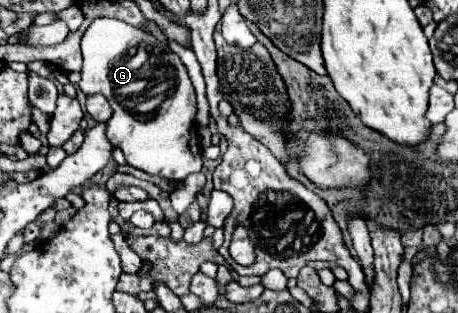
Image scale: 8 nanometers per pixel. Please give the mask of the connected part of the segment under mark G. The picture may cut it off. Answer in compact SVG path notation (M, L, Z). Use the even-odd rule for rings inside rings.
M96 19L82 37L82 81L80 89L84 93L102 93L112 105L112 117L106 123L106 137L110 143L120 149L128 165L148 173L168 179L184 179L190 173L202 169L202 147L198 143L198 131L194 125L196 115L196 95L194 85L188 77L188 71L180 57L172 53L164 43L156 43L146 31L132 27L120 19ZM158 95L158 107L142 107L144 101Z

